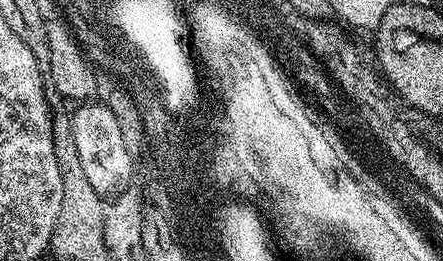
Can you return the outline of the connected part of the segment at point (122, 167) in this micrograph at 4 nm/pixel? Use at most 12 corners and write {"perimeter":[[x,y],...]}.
{"perimeter":[[110,107],[71,111],[82,169],[101,196],[133,185],[134,159]]}

